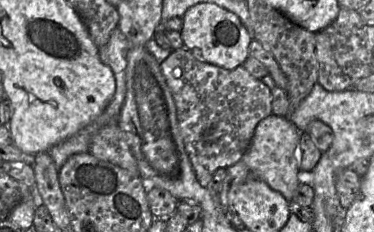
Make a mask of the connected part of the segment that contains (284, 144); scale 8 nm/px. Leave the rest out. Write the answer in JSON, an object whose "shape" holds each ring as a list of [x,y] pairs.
{"shape":[[[270,115],[257,125],[248,150],[242,161],[253,175],[264,181],[269,187],[279,192],[289,203],[291,213],[297,213],[301,206],[293,202],[293,197],[300,184],[298,179],[298,147],[301,131],[286,117]]]}

